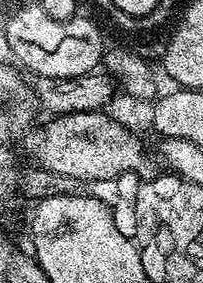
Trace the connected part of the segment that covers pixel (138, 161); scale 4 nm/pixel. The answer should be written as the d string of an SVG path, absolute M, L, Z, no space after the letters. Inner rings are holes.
M103 111L71 112L52 116L47 121L41 127L30 128L21 139L24 151L33 158L30 160L45 171L60 173L86 184L95 180L117 179L128 173L149 175L154 172L140 140L142 138L134 130L113 121Z

